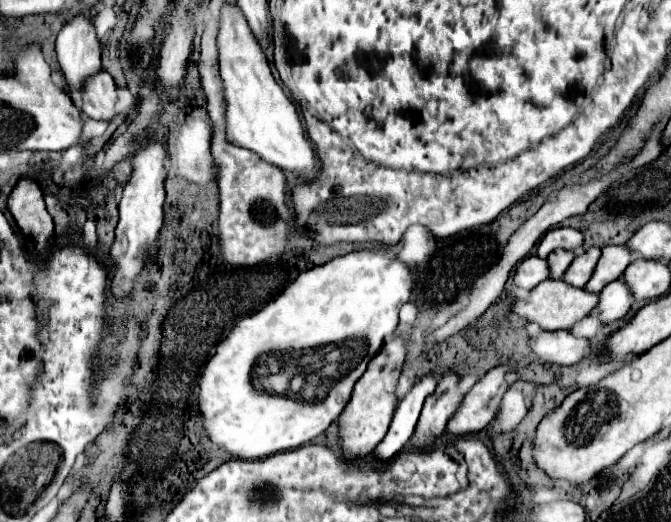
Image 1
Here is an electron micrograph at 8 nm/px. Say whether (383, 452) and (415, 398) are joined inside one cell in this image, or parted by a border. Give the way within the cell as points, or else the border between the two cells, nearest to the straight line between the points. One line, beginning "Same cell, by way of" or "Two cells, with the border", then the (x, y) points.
Same cell, by way of (399, 439), (406, 407)

